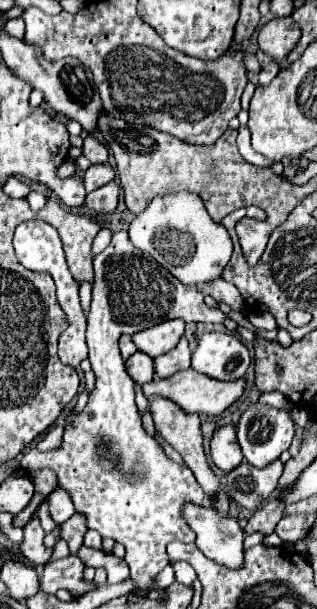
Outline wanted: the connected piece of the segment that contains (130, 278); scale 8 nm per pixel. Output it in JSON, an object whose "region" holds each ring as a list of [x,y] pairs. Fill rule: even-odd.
{"region":[[[116,232],[110,246],[94,256],[94,286],[92,286],[92,306],[88,314],[88,358],[96,374],[96,388],[90,394],[90,400],[80,416],[74,418],[74,424],[66,428],[60,450],[40,452],[28,450],[20,466],[28,472],[50,468],[56,472],[60,486],[68,490],[78,512],[88,516],[88,528],[96,530],[102,538],[114,538],[126,546],[126,562],[130,566],[130,578],[140,590],[156,590],[156,576],[168,564],[166,546],[172,540],[192,542],[196,536],[190,526],[180,518],[180,508],[184,500],[204,500],[204,492],[196,482],[190,468],[172,462],[162,446],[142,430],[142,420],[134,402],[134,380],[124,370],[124,358],[118,350],[118,338],[122,334],[134,334],[146,328],[152,328],[160,322],[182,318],[184,322],[214,322],[222,324],[230,316],[218,308],[208,308],[204,304],[204,294],[196,288],[186,288],[178,282],[168,270],[164,270],[150,254],[144,254],[132,246],[128,232]]]}

